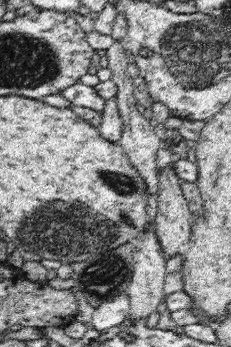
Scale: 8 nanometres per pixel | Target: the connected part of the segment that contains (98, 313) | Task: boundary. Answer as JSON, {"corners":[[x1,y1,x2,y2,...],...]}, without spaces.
{"corners":[[121,291,112,300,106,300,94,310,90,326,98,331,113,330,129,318,130,297]]}

